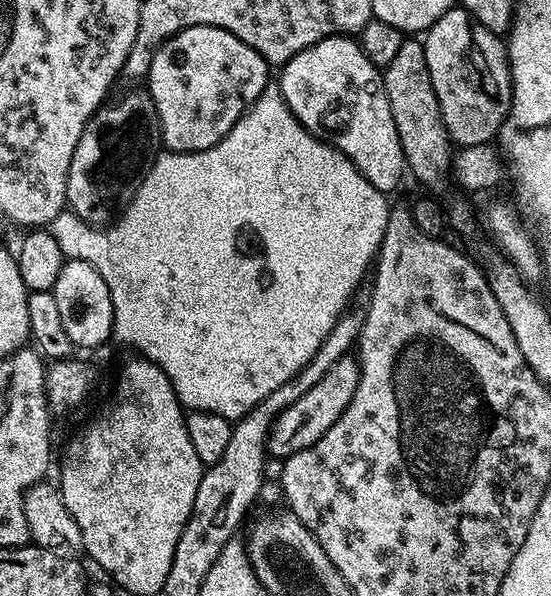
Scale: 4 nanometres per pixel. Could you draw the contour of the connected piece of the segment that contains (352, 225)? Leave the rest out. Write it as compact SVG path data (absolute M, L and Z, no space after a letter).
M270 82L265 85L259 98L246 108L245 113L227 130L227 134L215 146L198 152L162 151L153 159L152 166L146 170L141 184L135 190L131 202L124 212L108 226L94 226L79 218L71 210L62 210L47 230L59 242L59 250L71 260L86 260L107 282L111 290L113 307L112 339L126 344L129 348L138 348L146 360L155 362L167 374L171 386L177 395L177 401L186 409L194 412L210 412L227 418L230 422L242 420L243 417L271 390L279 390L287 378L299 374L307 362L323 346L323 338L331 334L331 326L341 317L342 312L350 307L354 299L353 291L361 284L365 271L374 267L377 253L381 251L383 230L387 230L390 201L386 193L375 190L363 174L346 156L324 139L310 134L297 121L295 114L287 106L280 87Z

